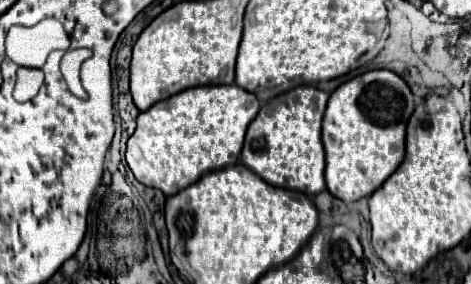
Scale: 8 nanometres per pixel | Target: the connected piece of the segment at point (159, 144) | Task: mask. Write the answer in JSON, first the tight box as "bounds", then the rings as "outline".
{"bounds":[126,84,258,196],"outline":[[[236,84],[182,90],[164,102],[156,102],[150,110],[140,112],[138,128],[128,140],[126,162],[144,186],[158,188],[166,196],[178,194],[198,182],[206,172],[238,162],[246,128],[258,110],[258,98]]]}

